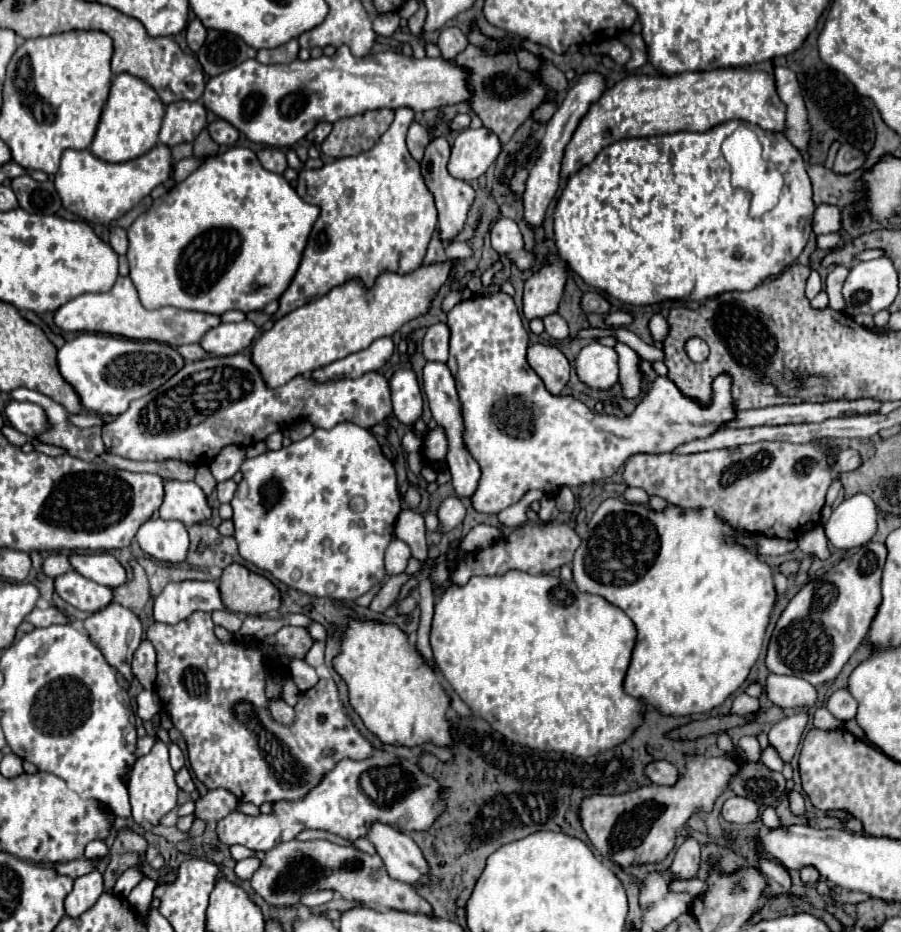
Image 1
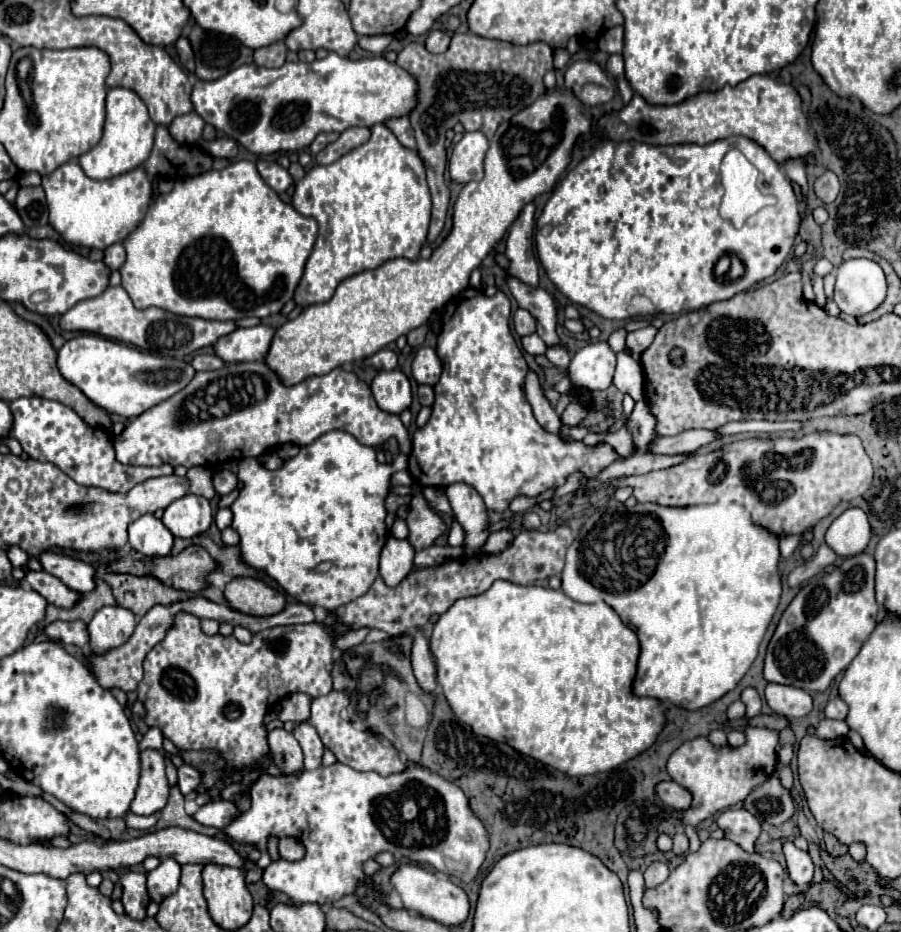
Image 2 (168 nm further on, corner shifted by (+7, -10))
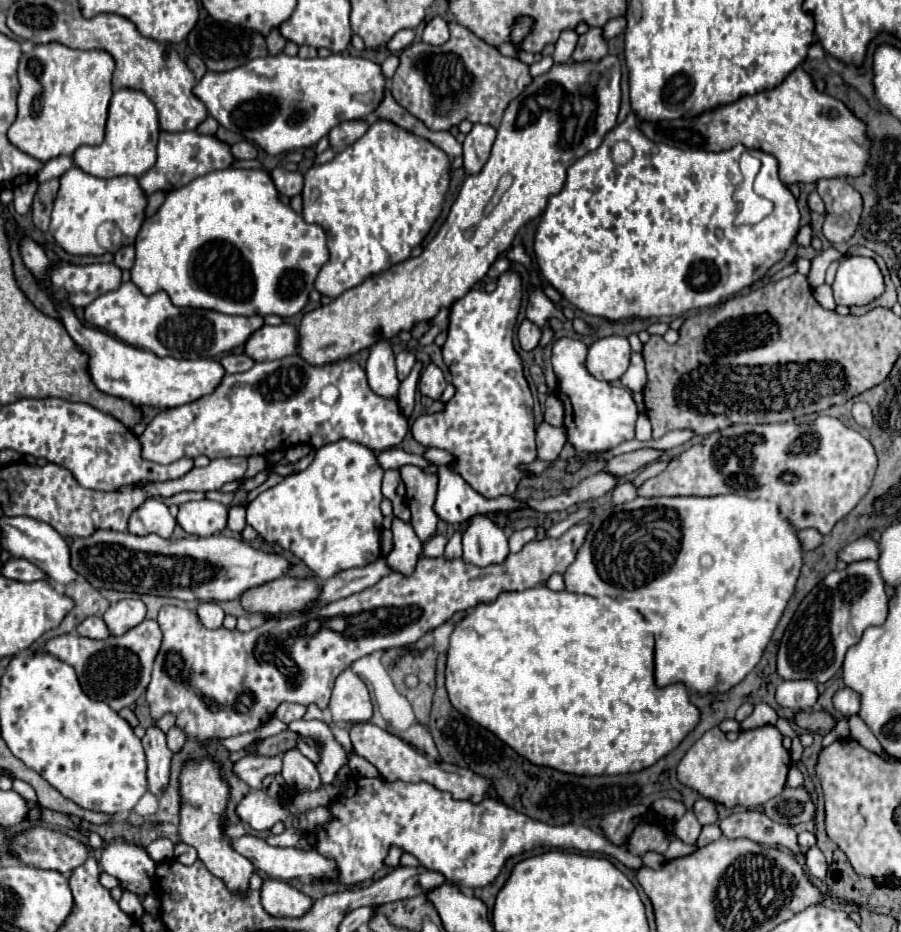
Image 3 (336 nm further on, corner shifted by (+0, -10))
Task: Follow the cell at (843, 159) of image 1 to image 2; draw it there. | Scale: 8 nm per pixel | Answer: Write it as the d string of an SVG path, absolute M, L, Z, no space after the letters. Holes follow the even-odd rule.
M826 171L824 175L820 175L814 183L814 191L816 195L824 201L824 203L832 203L840 191L840 183L838 177L834 177L832 171Z

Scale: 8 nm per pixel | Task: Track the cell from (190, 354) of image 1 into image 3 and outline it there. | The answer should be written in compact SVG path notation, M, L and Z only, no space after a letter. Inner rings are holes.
M227 355L221 359L221 363L227 373L243 373L255 365L255 359L251 359L249 355Z

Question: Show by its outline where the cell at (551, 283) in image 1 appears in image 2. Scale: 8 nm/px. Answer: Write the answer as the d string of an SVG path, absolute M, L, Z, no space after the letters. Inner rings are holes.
M516 309L514 313L514 329L516 333L522 337L522 335L530 335L536 331L536 317L528 311L528 309Z

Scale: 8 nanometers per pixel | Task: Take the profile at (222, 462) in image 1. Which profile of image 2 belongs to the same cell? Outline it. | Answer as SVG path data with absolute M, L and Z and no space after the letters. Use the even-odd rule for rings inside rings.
M224 469L224 471L214 473L212 483L214 483L214 489L216 489L218 495L228 495L230 491L236 489L236 485L238 485L238 477L236 477L232 471Z

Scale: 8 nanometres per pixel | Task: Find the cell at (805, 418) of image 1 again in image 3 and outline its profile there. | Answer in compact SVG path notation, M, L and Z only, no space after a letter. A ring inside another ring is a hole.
M641 449L641 451L633 451L633 453L625 453L625 455L617 455L613 459L607 461L605 465L605 473L621 479L621 477L627 477L631 475L633 471L641 469L643 465L651 463L651 461L657 461L659 457L663 455L663 451L655 451L655 449Z

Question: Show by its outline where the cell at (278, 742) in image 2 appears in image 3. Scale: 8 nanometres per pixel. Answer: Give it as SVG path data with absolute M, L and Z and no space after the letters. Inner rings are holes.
M297 749L283 753L281 775L287 781L287 785L291 785L295 789L315 791L321 787L321 777L317 773L317 767L307 757L303 757Z

